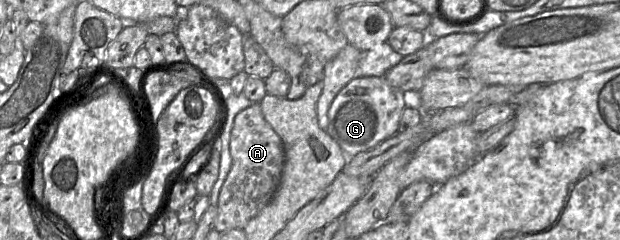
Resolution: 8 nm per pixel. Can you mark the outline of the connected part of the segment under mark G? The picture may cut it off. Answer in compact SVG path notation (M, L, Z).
M354 77L334 98L326 132L347 157L368 151L398 132L402 111L415 95L391 86L384 77Z

